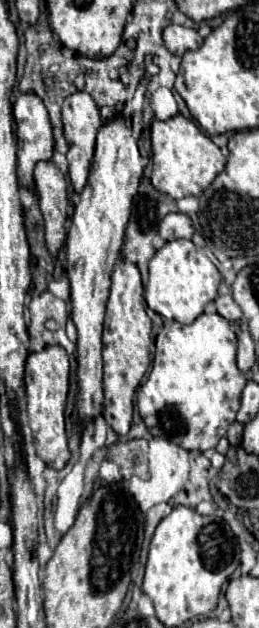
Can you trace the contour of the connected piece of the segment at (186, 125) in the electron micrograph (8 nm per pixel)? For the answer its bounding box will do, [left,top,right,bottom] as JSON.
[150,114,226,200]

